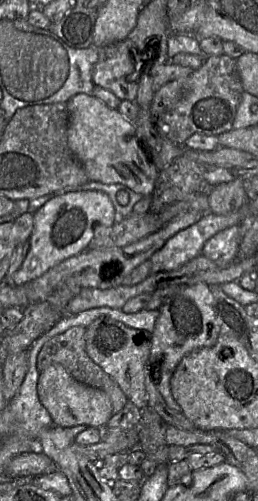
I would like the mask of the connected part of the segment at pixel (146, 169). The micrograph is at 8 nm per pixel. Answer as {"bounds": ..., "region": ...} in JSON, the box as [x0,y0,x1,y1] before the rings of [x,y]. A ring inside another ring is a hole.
{"bounds":[67,94,160,196],"region":[[[77,94],[67,102],[69,113],[68,145],[82,164],[89,181],[104,184],[121,184],[142,196],[151,195],[160,171],[152,161],[150,151],[137,139],[134,123],[123,117],[117,109],[111,109],[92,95]]]}

